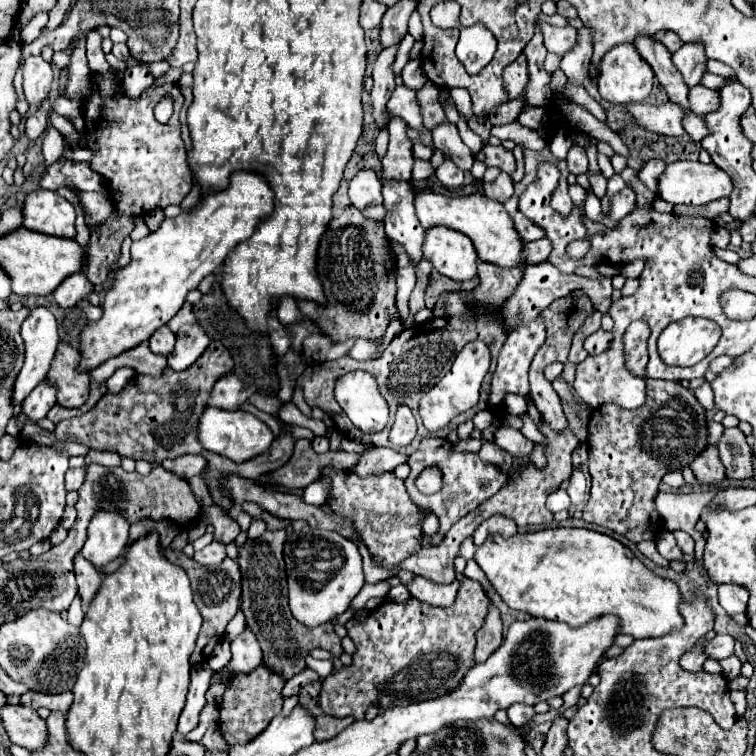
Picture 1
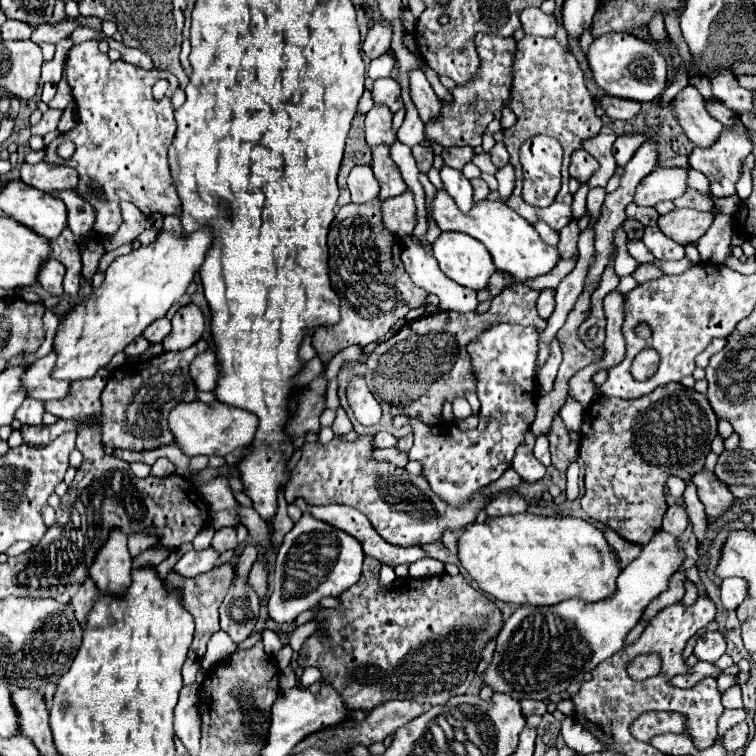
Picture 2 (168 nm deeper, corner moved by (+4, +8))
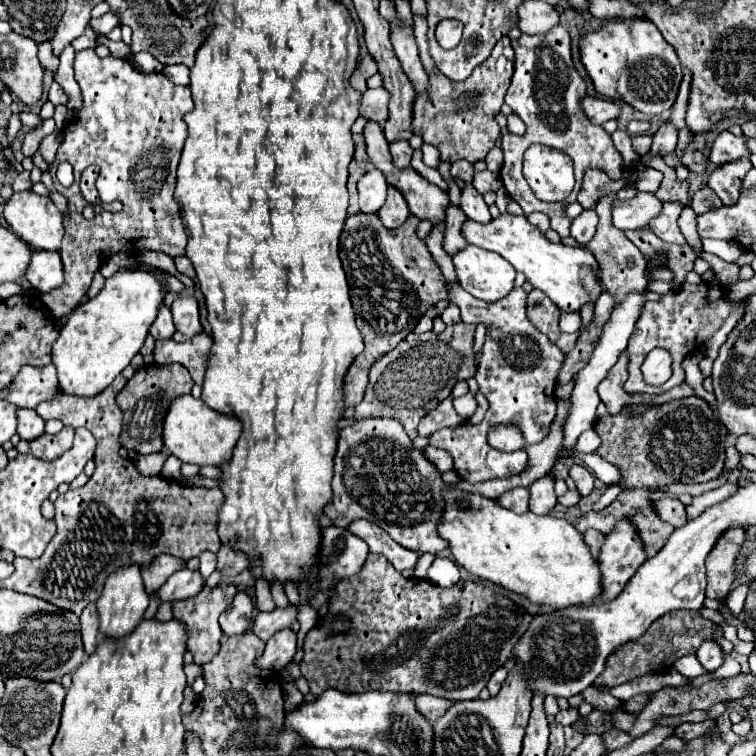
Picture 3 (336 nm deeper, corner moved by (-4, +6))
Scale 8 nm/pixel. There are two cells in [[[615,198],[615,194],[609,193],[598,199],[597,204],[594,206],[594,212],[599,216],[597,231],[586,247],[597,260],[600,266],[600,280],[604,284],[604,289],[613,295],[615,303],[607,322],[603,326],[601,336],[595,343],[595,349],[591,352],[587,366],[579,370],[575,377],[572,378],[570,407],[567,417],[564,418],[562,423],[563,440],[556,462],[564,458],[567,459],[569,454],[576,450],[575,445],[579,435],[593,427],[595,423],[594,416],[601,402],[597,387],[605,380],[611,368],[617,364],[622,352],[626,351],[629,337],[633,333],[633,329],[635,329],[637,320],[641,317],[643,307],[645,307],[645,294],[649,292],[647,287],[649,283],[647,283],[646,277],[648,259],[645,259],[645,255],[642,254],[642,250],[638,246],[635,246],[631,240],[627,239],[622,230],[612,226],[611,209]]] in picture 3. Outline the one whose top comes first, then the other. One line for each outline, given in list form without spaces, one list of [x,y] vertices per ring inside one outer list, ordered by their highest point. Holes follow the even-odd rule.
[[[609,193],[598,199],[594,206],[594,212],[599,216],[599,222],[594,238],[586,249],[593,253],[600,266],[600,280],[604,284],[604,289],[608,290],[613,295],[615,303],[618,303],[621,302],[621,299],[625,299],[627,294],[645,290],[649,283],[647,283],[646,277],[648,259],[645,259],[645,255],[642,254],[642,250],[638,246],[627,239],[622,230],[612,226],[611,209],[615,198],[615,194]]]
[[[646,286],[645,290],[627,294],[625,299],[621,299],[621,302],[614,303],[611,314],[603,326],[601,336],[599,336],[597,343],[595,343],[595,349],[591,352],[587,366],[579,370],[579,372],[575,374],[575,377],[572,378],[573,385],[569,400],[570,407],[567,417],[564,418],[562,423],[563,440],[556,457],[556,462],[564,458],[567,459],[569,454],[571,454],[573,450],[576,450],[575,445],[577,444],[579,435],[581,435],[583,431],[593,427],[595,423],[594,416],[601,402],[597,387],[605,380],[611,368],[617,364],[622,352],[626,351],[629,337],[633,333],[633,329],[635,329],[637,320],[641,317],[643,307],[645,307],[645,294],[648,292],[649,289]]]

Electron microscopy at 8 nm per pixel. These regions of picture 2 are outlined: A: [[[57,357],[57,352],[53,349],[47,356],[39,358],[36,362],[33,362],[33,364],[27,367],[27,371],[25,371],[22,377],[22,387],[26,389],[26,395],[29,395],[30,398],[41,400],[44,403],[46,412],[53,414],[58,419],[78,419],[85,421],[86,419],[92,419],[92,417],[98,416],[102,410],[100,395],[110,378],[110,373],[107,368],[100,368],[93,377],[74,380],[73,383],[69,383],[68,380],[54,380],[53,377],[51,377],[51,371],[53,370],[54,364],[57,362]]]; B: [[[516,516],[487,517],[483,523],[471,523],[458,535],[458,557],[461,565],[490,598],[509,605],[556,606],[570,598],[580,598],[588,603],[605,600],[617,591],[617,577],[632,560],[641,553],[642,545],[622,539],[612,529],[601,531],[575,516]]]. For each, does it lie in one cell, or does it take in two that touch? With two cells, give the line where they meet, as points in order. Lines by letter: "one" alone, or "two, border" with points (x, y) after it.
A: two, border (71, 383), (68, 393), (64, 397), (43, 402)
B: two, border (604, 532), (607, 543), (619, 559), (621, 569)

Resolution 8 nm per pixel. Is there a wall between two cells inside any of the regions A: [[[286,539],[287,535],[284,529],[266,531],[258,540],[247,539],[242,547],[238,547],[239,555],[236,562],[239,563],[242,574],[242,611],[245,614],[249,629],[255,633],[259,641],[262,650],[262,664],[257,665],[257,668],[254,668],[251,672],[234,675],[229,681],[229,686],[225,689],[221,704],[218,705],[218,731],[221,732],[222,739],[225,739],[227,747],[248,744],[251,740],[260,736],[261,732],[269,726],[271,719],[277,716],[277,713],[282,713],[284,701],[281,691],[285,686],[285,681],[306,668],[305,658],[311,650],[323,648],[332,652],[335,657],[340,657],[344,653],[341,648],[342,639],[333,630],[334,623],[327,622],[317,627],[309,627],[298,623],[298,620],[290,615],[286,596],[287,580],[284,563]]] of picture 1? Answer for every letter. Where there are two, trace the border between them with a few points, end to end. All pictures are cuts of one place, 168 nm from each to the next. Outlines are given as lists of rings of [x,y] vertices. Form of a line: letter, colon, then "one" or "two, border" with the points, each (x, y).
A: two, border (262, 663), (277, 670), (285, 679)

